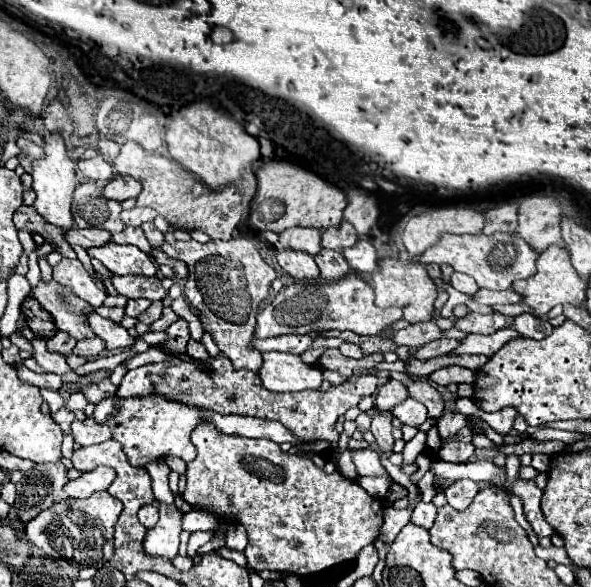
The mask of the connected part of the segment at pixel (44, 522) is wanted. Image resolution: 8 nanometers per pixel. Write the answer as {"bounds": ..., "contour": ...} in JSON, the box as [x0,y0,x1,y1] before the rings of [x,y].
{"bounds":[25,492,122,568],"contour":[[[97,492],[85,500],[63,500],[53,512],[43,512],[25,526],[27,540],[51,558],[63,558],[77,568],[101,568],[113,556],[113,530],[122,510],[120,501],[107,492]]]}

